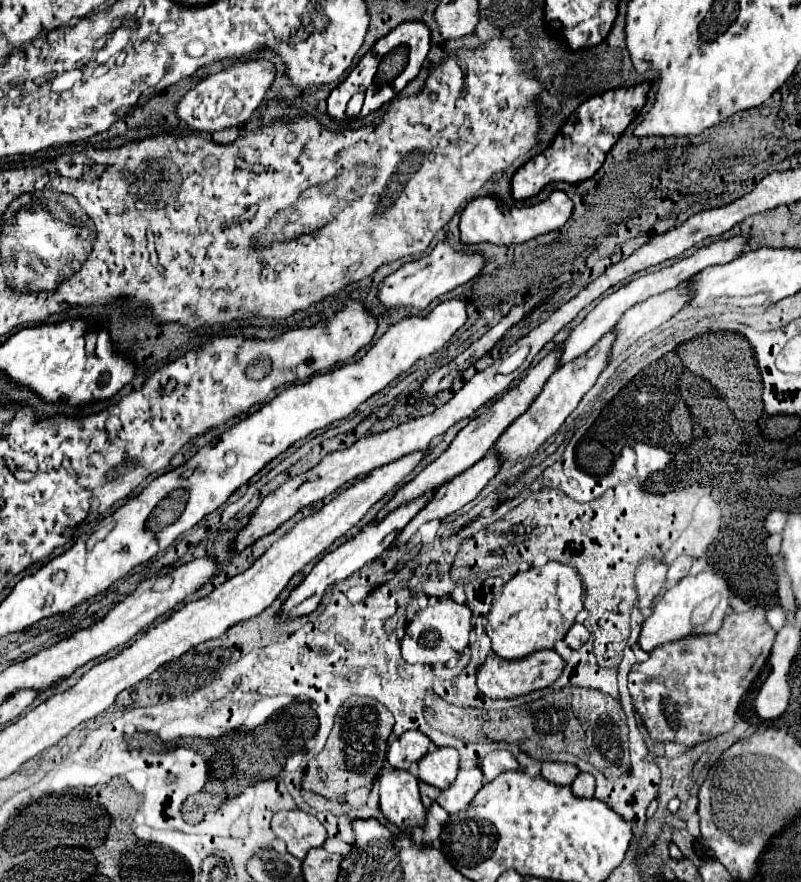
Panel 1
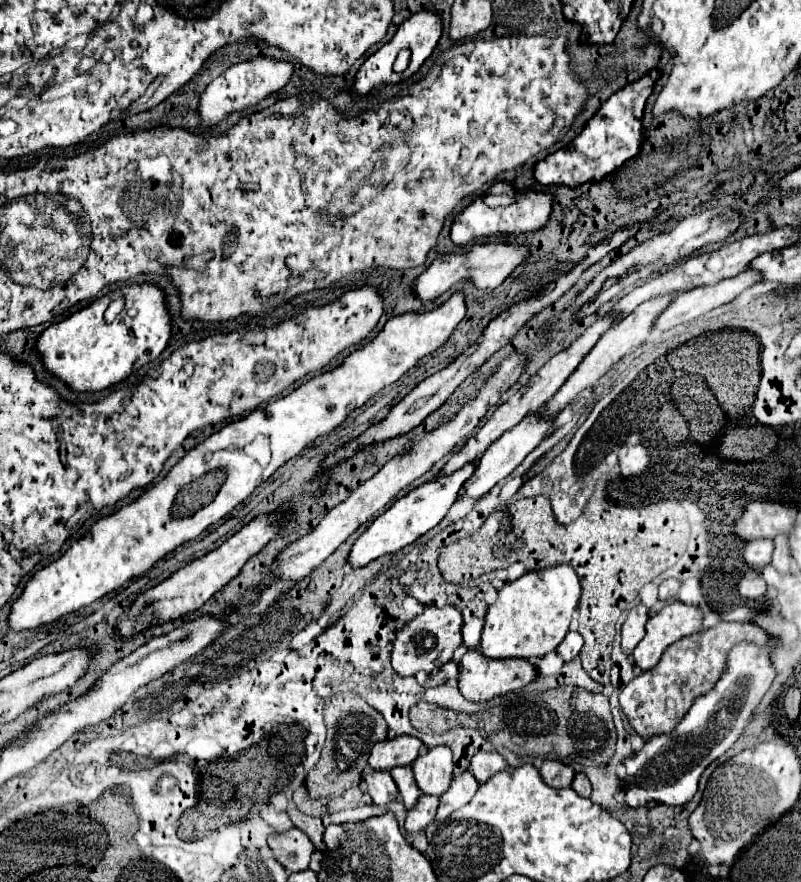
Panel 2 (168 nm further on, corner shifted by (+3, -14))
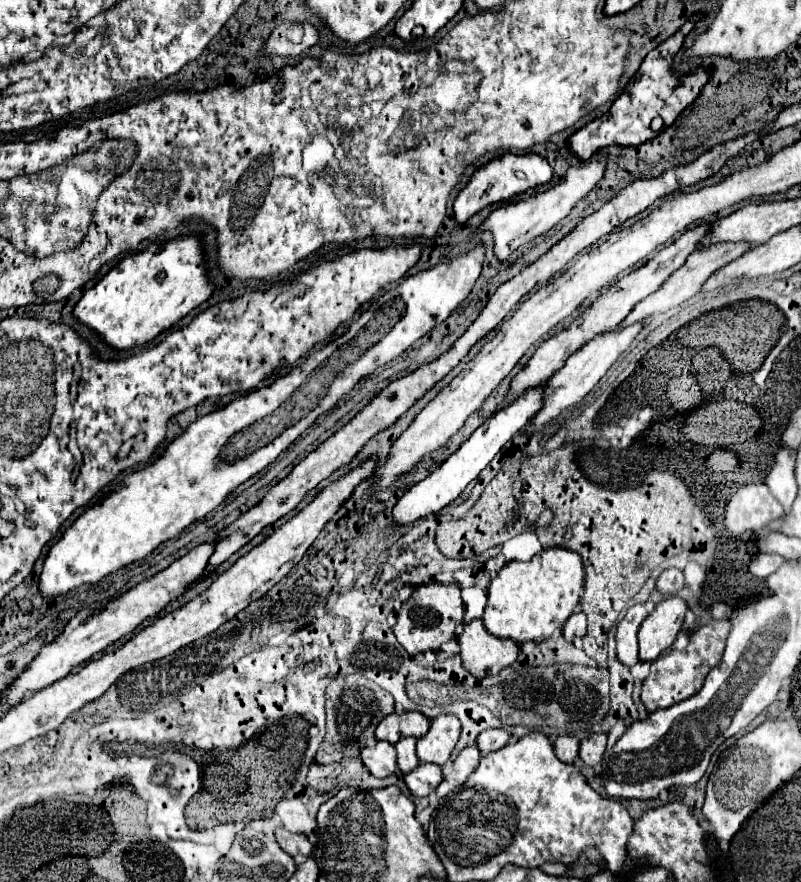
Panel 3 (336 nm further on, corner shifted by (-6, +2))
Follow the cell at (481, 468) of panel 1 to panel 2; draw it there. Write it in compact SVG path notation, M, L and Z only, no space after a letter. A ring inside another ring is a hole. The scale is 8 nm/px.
M535 412L535 414L527 416L527 418L525 418L521 424L517 424L515 428L511 428L509 432L505 432L505 434L503 434L497 442L493 442L493 444L487 448L487 452L479 458L479 464L477 464L473 476L463 484L463 488L461 488L461 492L459 492L459 498L473 498L473 500L483 498L497 482L501 482L503 478L507 478L507 476L523 462L523 458L525 458L531 450L535 450L535 448L541 444L543 436L545 436L545 432L551 428L551 424L553 424L553 420L541 420L541 414Z

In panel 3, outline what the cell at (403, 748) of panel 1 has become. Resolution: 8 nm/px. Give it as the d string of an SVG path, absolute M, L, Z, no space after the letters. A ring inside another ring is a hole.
M404 712L404 714L388 714L376 728L376 738L386 740L390 744L396 744L398 740L406 736L420 738L424 732L428 732L430 720L422 712Z

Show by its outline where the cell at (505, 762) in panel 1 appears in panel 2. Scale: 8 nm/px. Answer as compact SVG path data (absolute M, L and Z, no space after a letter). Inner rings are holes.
M479 752L479 754L473 756L471 766L469 766L469 770L473 772L473 776L481 784L485 784L491 776L495 776L495 772L501 772L505 768L507 768L507 762L497 752Z

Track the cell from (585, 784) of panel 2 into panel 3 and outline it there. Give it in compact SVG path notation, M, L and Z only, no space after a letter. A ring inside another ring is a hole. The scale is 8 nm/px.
M592 734L592 736L584 738L580 742L580 758L588 766L596 766L602 760L602 756L604 756L606 740L608 740L608 734Z

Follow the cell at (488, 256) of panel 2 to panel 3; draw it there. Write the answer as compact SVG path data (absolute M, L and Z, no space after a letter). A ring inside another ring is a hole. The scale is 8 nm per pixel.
M598 156L592 160L580 162L580 166L570 166L566 172L566 178L560 184L548 188L546 192L516 200L516 202L506 204L506 206L498 206L488 216L488 220L480 226L480 230L492 232L494 252L496 252L498 260L508 260L508 256L512 252L516 252L520 246L530 244L534 238L542 236L544 232L554 228L562 218L566 218L570 214L570 210L574 208L574 204L578 200L582 200L600 182L600 178L604 176L604 170L606 170L606 156Z

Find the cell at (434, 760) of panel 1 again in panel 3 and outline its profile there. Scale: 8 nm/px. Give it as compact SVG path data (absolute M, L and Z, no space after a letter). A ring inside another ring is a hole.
M440 714L430 720L430 730L416 742L416 754L420 762L430 762L438 766L446 764L458 742L458 736L460 720L456 720L454 714Z

